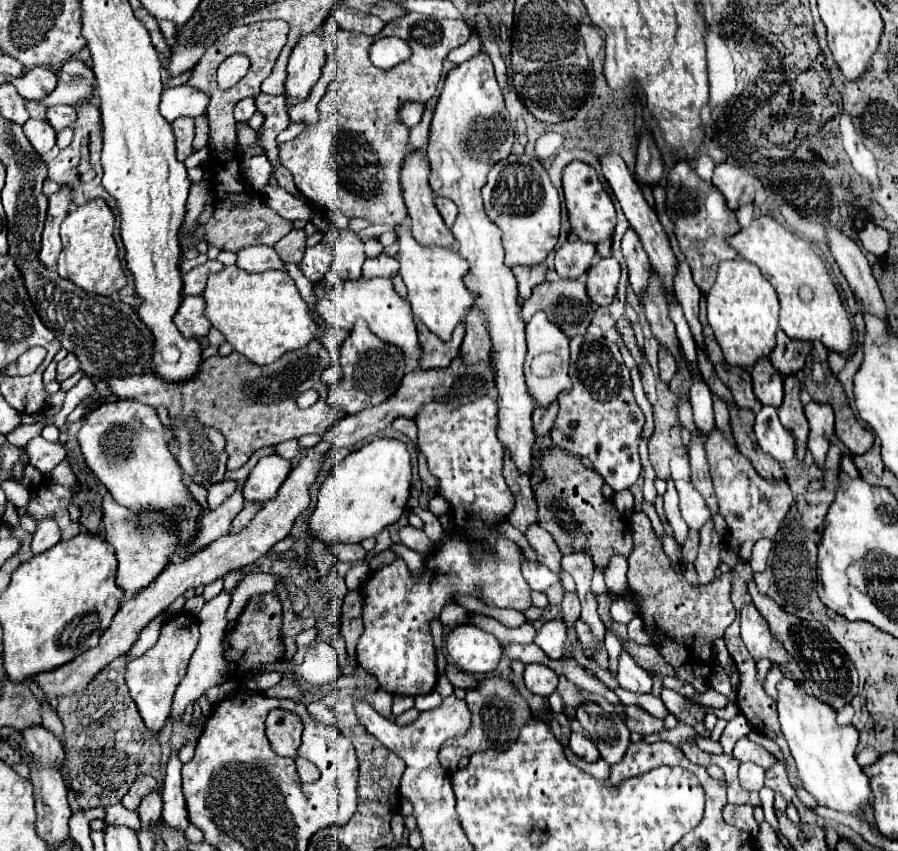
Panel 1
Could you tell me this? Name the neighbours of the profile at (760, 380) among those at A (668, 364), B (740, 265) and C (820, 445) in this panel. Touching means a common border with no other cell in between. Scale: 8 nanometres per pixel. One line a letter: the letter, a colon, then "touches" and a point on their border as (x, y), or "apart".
A: apart
B: touches (759, 359)
C: apart

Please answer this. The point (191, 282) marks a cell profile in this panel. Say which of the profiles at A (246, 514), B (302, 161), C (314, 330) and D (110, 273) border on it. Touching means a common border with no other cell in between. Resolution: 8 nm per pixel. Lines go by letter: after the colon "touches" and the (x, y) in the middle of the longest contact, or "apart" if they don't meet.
A: apart
B: apart
C: touches (209, 277)
D: apart

